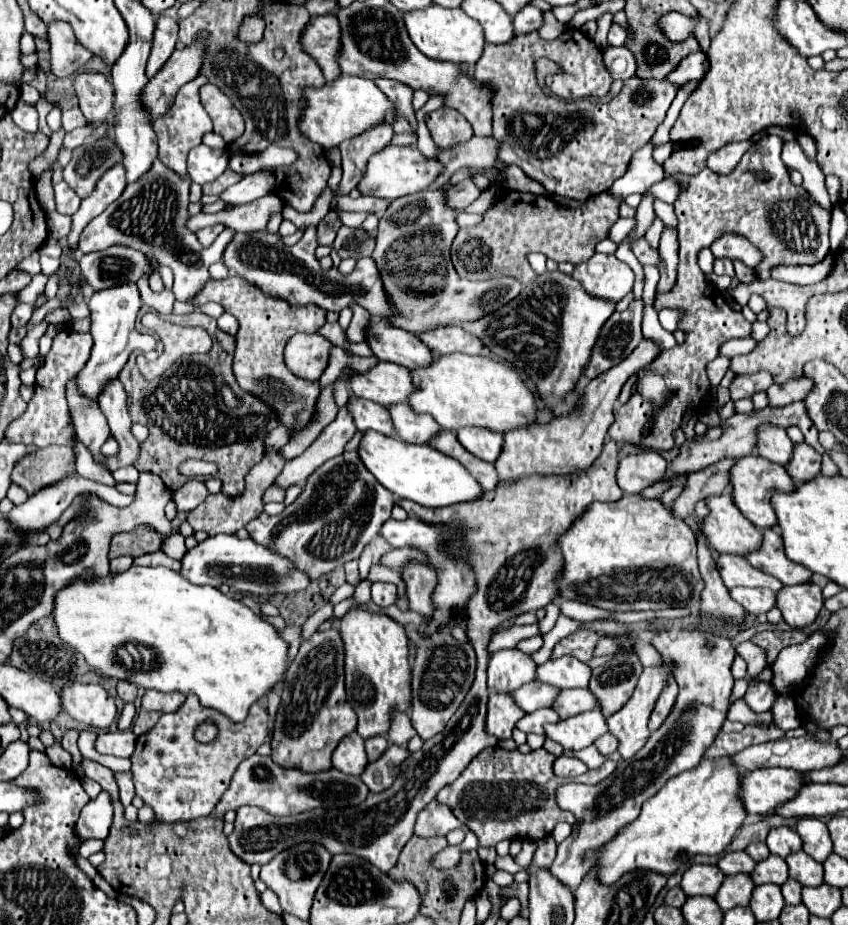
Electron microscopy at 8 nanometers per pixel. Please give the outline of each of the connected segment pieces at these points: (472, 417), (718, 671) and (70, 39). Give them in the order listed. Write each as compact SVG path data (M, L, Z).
M463 353L437 355L431 367L411 371L413 383L419 387L409 399L417 413L429 413L443 429L457 431L461 427L485 427L507 433L515 427L537 423L535 393L525 385L519 373L491 357L473 357Z
M659 629L653 631L651 645L667 663L673 663L673 675L679 683L679 695L667 721L651 733L645 747L635 753L635 757L621 761L615 773L611 773L599 785L565 783L557 789L559 807L571 811L579 823L577 831L573 831L571 837L559 845L557 857L549 871L557 881L569 885L571 891L577 889L577 885L595 863L587 861L585 853L599 851L625 825L633 823L639 817L641 805L653 797L667 779L697 767L705 749L717 737L729 711L729 695L735 681L731 675L731 663L735 659L731 639L705 629L681 629L675 635L671 635L667 629Z
M65 21L47 23L47 35L51 45L51 69L57 77L71 77L93 57L77 43L73 29L65 25Z

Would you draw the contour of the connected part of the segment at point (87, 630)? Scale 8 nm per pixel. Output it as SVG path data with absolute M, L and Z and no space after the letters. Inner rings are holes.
M131 567L121 575L111 575L111 579L77 579L57 593L53 617L59 637L75 647L87 659L87 663L101 673L131 681L143 689L157 689L165 693L179 691L185 695L195 693L203 707L223 713L233 723L241 723L255 701L263 701L271 689L283 683L289 667L289 645L281 639L279 631L271 623L263 621L243 603L223 595L219 589L209 585L193 585L181 577L181 573L167 567ZM127 643L149 649L147 659L151 659L141 661L141 669L127 669L125 663L119 661L117 649L125 647Z

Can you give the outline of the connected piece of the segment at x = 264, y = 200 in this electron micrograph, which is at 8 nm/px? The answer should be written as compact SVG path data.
M265 195L251 203L233 207L229 211L221 211L215 215L197 213L187 221L191 231L199 231L207 225L223 225L233 231L263 231L271 213L281 211L281 199L277 195Z

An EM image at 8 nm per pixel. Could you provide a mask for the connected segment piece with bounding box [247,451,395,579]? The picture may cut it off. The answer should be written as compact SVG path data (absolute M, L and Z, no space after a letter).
M345 451L311 473L299 499L285 507L281 515L269 517L261 513L247 525L247 531L257 543L273 547L295 561L311 579L317 579L347 561L359 559L363 547L379 535L381 525L391 517L393 505L393 493L387 493L387 489L367 473L357 451Z

